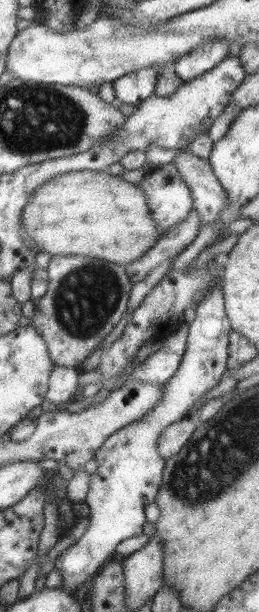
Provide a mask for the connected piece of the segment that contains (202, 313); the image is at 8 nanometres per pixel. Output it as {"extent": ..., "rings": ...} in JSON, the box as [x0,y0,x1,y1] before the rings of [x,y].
{"extent":[53,282,230,593],"rings":[[[217,282],[196,305],[195,317],[188,325],[181,363],[163,384],[159,401],[139,419],[114,431],[95,450],[92,459],[98,466],[90,475],[83,501],[88,505],[89,523],[81,537],[64,549],[53,565],[53,570],[61,578],[61,589],[65,592],[74,593],[84,582],[93,579],[101,565],[114,555],[113,549],[117,543],[141,533],[141,527],[146,522],[144,507],[154,502],[165,463],[156,448],[157,438],[170,423],[185,417],[187,409],[219,383],[221,375],[227,370],[230,331],[230,323],[224,310],[222,285]]]}

